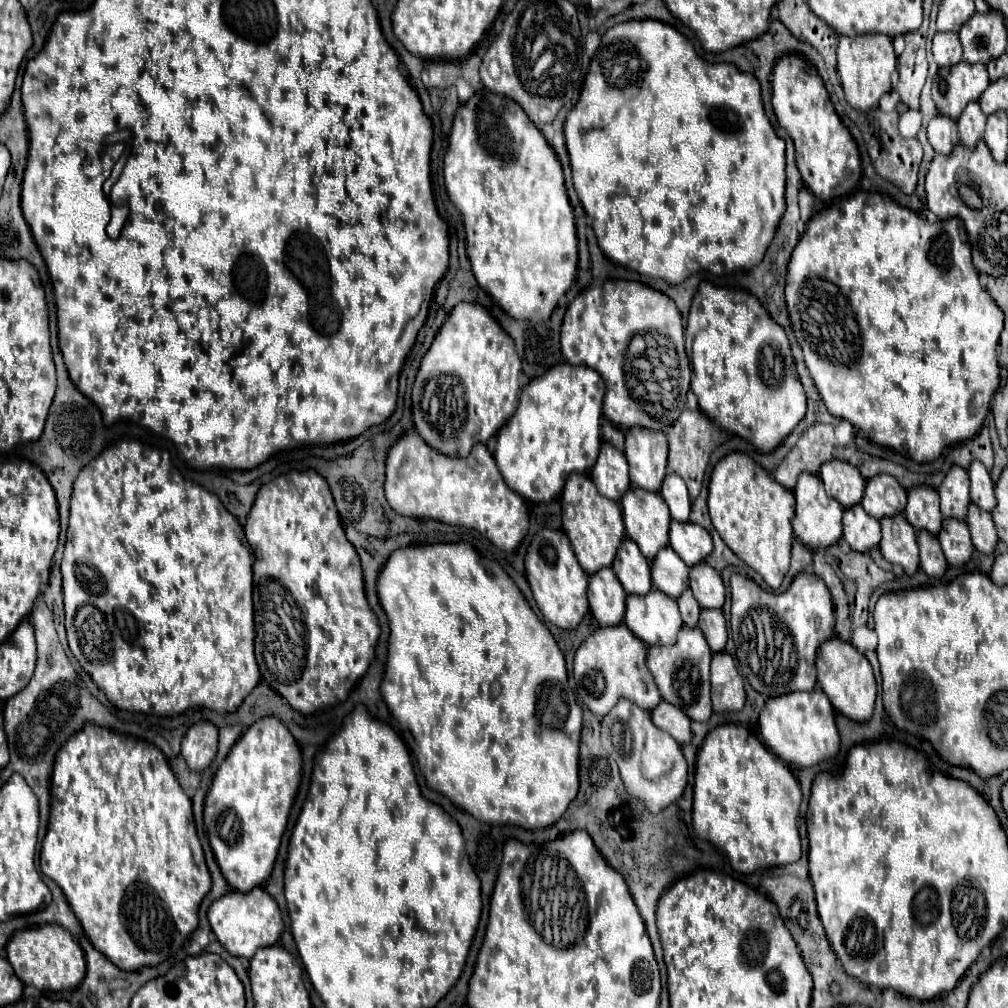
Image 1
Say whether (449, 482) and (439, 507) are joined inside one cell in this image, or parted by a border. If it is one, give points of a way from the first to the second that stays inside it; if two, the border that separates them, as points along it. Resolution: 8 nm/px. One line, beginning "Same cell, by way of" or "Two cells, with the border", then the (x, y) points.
Same cell, by way of (445, 495)

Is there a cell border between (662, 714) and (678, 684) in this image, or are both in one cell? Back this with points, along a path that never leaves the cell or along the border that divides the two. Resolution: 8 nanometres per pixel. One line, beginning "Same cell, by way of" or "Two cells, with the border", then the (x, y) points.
Two cells, with the border (662, 700), (668, 701), (669, 703), (676, 705), (679, 709), (682, 709), (692, 719), (692, 722), (694, 724)

